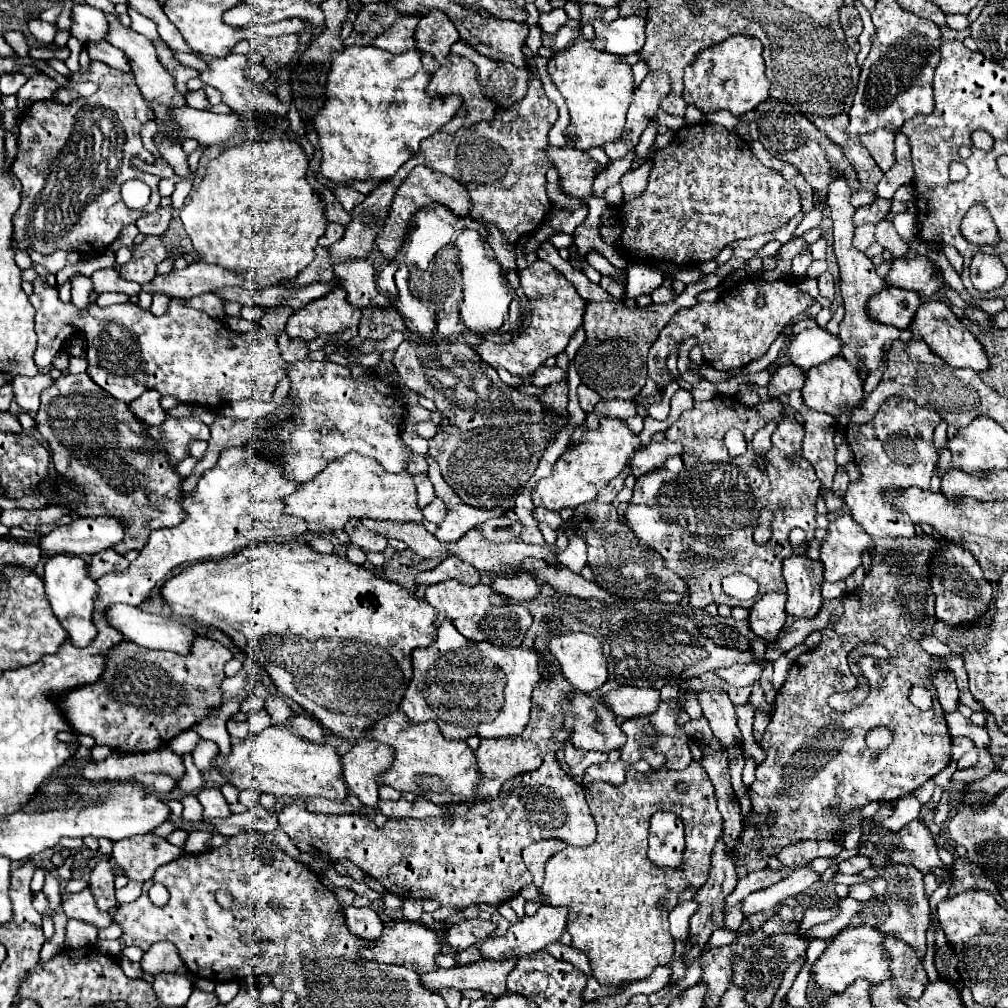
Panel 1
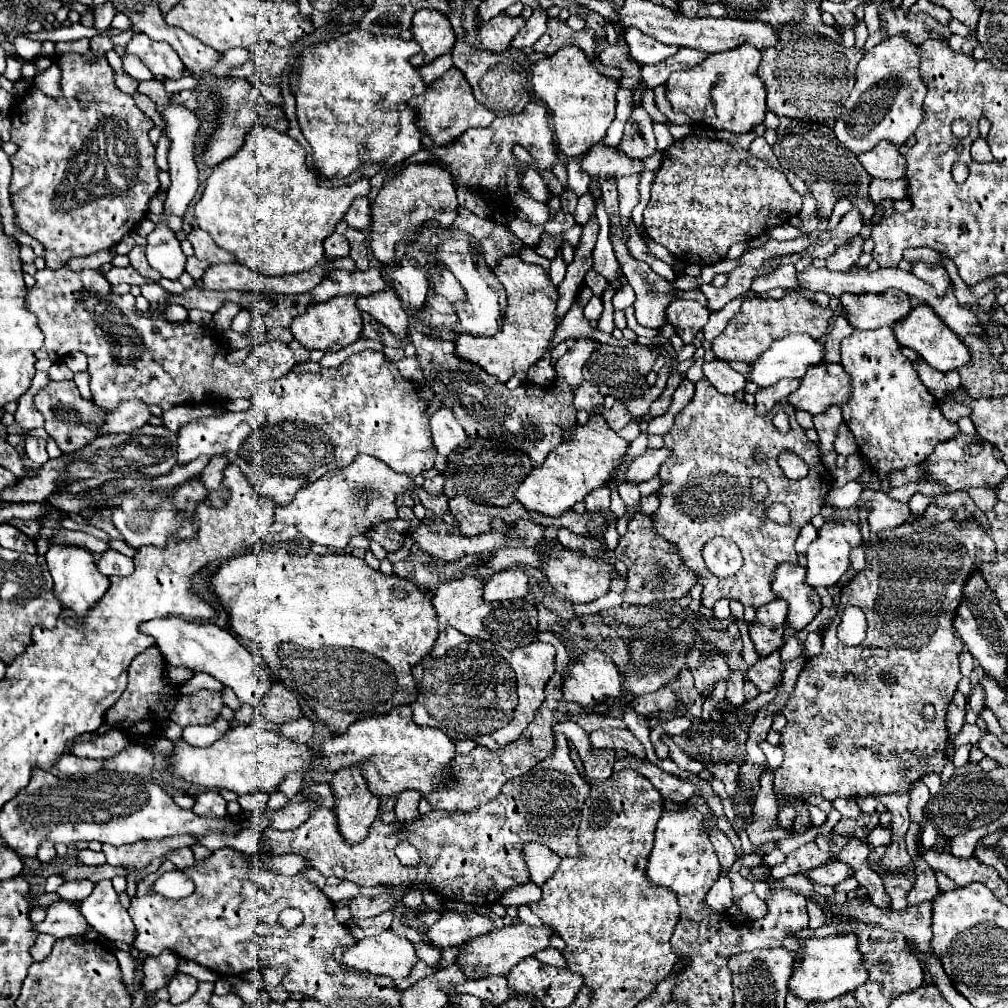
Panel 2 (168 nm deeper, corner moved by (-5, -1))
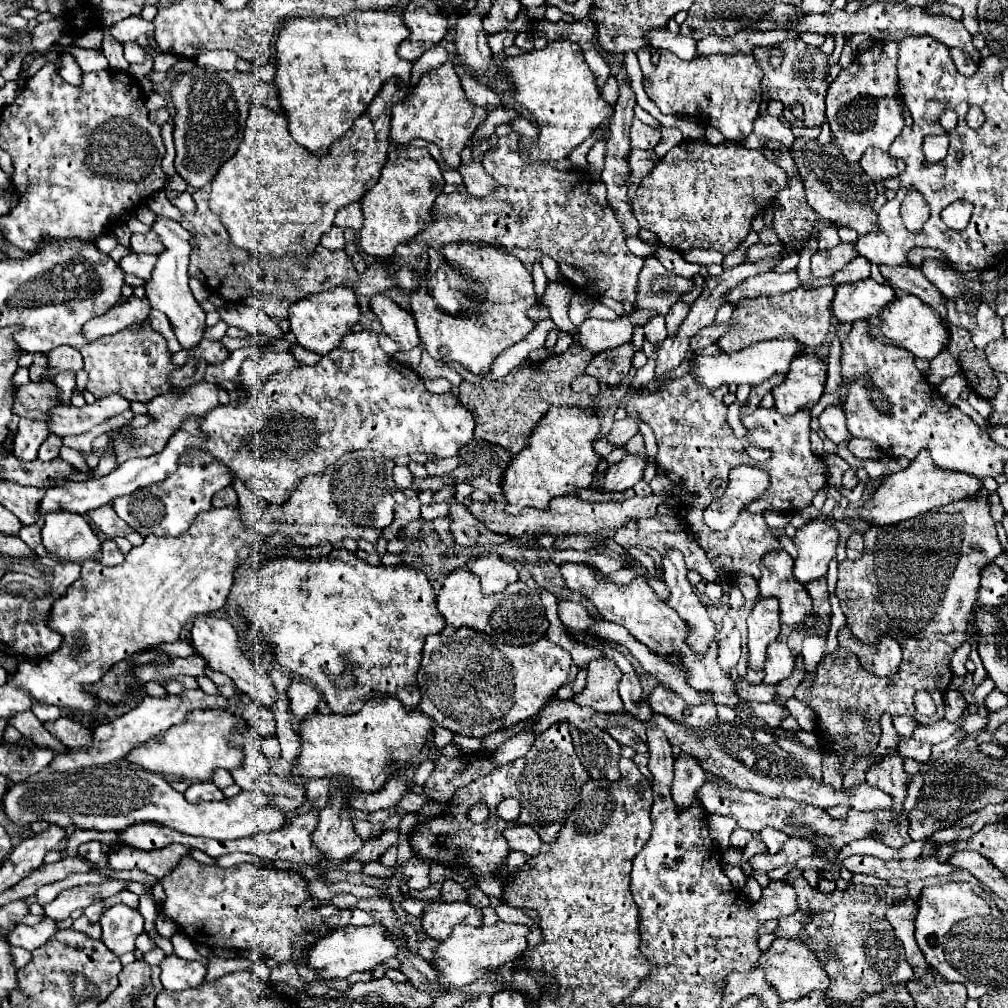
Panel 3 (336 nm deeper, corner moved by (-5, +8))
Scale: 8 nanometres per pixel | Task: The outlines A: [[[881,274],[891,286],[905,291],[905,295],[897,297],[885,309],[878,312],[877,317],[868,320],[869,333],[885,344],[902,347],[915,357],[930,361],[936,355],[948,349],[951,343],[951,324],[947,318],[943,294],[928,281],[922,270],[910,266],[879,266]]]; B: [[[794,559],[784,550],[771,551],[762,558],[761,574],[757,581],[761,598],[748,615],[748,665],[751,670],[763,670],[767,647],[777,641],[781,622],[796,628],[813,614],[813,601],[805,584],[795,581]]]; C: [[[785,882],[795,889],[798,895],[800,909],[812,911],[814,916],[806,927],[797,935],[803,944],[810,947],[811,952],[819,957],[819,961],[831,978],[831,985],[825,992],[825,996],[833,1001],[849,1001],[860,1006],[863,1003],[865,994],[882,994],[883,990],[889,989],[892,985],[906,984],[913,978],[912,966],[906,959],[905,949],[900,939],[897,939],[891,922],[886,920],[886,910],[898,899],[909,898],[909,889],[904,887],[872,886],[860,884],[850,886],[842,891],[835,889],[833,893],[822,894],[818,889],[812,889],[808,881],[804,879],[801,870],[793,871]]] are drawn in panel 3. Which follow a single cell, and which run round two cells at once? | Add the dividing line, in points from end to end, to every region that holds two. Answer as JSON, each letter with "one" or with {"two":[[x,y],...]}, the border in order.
{"A":{"two":[[906,294],[910,293],[926,302],[941,317],[942,322],[948,328]]},"B":{"two":[[761,598],[773,596],[778,601],[779,618],[781,621]]},"C":"one"}

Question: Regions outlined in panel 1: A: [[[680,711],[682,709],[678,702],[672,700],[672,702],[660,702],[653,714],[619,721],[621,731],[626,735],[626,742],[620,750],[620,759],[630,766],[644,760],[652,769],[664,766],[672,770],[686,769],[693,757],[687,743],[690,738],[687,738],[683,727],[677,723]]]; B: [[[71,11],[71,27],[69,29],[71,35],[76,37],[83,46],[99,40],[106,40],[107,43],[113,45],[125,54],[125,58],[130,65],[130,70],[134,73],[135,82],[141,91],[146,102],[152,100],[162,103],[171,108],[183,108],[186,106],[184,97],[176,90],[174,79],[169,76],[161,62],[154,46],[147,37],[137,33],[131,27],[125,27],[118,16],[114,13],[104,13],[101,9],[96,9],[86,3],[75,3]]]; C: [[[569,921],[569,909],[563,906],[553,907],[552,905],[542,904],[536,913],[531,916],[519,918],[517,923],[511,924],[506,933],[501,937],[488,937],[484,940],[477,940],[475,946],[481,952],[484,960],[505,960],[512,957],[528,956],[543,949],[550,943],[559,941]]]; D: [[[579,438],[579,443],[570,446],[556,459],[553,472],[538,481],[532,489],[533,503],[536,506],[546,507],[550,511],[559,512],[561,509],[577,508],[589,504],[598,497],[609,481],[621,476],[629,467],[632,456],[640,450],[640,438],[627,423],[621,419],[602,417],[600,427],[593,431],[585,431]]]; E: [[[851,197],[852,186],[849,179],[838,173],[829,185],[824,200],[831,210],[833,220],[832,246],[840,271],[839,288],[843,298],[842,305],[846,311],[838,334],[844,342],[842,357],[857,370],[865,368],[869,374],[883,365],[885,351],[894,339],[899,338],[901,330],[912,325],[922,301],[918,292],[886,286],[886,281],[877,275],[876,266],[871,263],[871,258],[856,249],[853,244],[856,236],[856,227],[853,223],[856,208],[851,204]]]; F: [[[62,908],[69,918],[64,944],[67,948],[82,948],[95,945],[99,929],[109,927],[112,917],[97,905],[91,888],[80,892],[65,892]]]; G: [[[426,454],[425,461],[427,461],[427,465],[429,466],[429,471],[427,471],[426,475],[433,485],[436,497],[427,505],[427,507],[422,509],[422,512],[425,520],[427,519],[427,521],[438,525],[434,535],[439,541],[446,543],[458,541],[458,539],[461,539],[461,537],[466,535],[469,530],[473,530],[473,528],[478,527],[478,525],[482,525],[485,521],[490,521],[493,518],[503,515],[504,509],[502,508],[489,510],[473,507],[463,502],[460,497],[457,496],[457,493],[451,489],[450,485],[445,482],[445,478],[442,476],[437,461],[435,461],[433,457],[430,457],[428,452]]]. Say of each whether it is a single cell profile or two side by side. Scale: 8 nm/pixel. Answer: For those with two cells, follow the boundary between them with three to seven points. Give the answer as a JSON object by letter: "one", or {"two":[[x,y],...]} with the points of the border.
{"A":"one","B":{"two":[[104,13],[105,26],[104,39]]},"C":"one","D":"one","E":{"two":[[885,285],[868,302],[867,310],[877,320],[892,324],[900,330]]},"F":{"two":[[69,918],[80,918],[90,922],[98,929]]},"G":{"two":[[436,497],[445,507],[444,518],[438,525]]}}

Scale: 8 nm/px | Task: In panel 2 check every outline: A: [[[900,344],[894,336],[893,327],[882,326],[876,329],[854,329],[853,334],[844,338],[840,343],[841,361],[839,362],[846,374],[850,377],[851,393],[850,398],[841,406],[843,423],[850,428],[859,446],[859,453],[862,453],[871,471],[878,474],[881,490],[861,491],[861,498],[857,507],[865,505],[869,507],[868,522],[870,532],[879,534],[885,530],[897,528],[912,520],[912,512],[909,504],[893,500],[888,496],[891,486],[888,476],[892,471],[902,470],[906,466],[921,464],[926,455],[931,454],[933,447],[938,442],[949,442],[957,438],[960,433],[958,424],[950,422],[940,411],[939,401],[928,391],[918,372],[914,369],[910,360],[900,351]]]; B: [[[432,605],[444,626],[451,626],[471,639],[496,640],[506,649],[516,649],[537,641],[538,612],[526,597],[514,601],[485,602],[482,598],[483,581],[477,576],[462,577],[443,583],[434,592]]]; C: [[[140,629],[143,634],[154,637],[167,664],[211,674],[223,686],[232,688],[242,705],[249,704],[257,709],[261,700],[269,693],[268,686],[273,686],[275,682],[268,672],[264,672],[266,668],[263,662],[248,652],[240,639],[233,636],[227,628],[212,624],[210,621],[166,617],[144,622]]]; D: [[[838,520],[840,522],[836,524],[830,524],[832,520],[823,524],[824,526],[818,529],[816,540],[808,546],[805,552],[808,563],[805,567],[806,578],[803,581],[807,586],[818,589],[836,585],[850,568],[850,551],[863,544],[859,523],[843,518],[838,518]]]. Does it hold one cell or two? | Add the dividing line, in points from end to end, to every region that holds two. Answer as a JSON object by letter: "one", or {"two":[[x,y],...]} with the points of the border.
{"A":"one","B":"one","C":"one","D":"one"}

